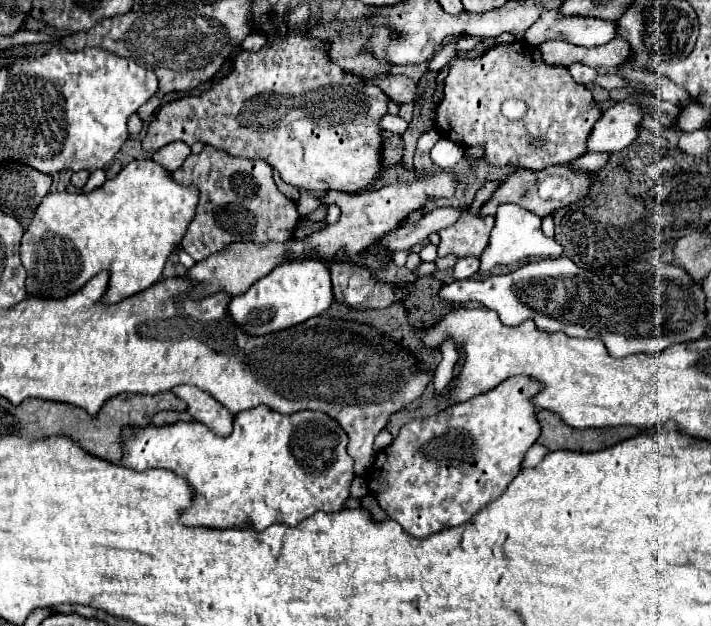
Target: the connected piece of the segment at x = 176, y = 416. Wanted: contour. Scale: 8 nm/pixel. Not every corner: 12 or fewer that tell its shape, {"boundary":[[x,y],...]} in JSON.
{"boundary":[[159,412],[151,424],[165,426],[187,422],[187,412]]}

